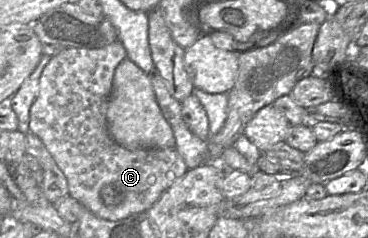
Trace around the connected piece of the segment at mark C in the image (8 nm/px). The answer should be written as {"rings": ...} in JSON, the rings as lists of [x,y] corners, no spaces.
{"rings":[[[120,41],[102,48],[67,47],[52,56],[44,67],[39,81],[39,93],[30,108],[29,131],[38,136],[64,173],[69,195],[95,216],[117,221],[145,213],[161,195],[188,170],[176,148],[128,149],[119,145],[110,135],[106,111],[117,66],[127,58]]]}

